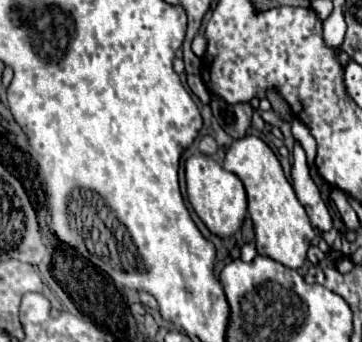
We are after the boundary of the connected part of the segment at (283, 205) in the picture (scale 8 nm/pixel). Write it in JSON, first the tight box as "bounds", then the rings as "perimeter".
{"bounds":[223,135,315,269],"perimeter":[[[255,135],[235,139],[225,153],[223,169],[235,173],[245,185],[247,201],[249,201],[249,215],[255,225],[255,235],[257,235],[255,245],[257,245],[259,255],[271,257],[283,263],[285,267],[299,269],[307,259],[307,249],[315,237],[315,231],[309,223],[305,207],[299,203],[271,147]]]}

